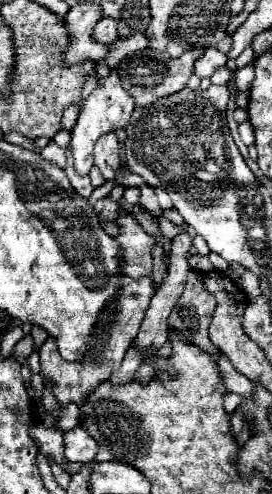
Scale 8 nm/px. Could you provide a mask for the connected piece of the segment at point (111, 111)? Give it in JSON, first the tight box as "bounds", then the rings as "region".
{"bounds":[71,70,133,176],"region":[[[111,70],[111,74],[87,96],[87,100],[81,106],[79,118],[75,128],[71,130],[71,154],[73,154],[73,166],[75,172],[79,176],[89,174],[91,166],[93,166],[93,144],[97,142],[99,136],[103,136],[105,132],[113,132],[117,126],[127,128],[131,114],[133,114],[133,98],[121,88],[119,76],[115,70]]]}

